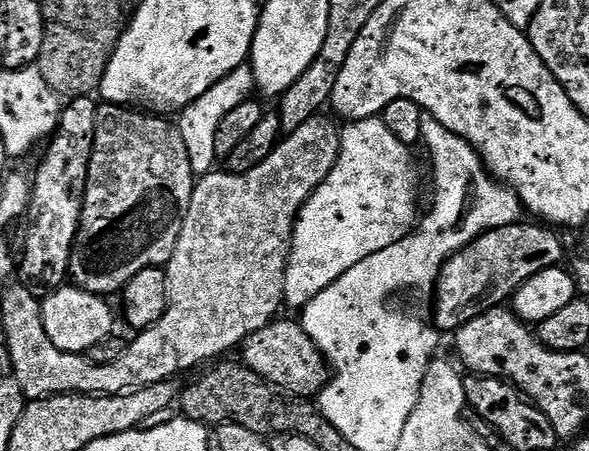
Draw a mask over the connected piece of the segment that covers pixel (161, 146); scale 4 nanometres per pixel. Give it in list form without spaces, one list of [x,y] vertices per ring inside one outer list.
[[[101,102],[96,109],[96,124],[94,125],[93,152],[90,153],[89,173],[86,177],[84,203],[81,205],[80,225],[76,239],[73,241],[72,252],[69,255],[67,274],[71,282],[91,295],[112,297],[112,294],[123,292],[124,286],[142,269],[151,267],[167,268],[170,257],[174,253],[174,245],[178,245],[178,233],[182,233],[182,221],[186,221],[186,213],[190,209],[190,197],[196,188],[197,176],[193,174],[190,156],[183,144],[182,133],[175,122],[155,113],[145,113],[139,109],[120,107],[116,103]]]

